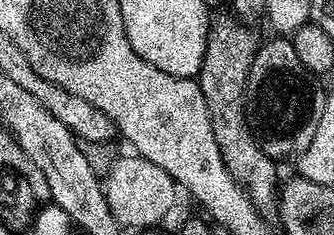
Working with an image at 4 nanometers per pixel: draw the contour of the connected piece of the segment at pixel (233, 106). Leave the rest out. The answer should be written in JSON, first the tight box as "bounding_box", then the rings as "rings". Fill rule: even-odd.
{"bounding_box":[197,16,281,216],"rings":[[[230,16],[231,18],[219,18],[210,23],[207,32],[207,47],[205,48],[205,56],[203,57],[203,63],[199,69],[197,75],[197,81],[199,87],[201,88],[201,96],[205,96],[205,104],[209,108],[209,120],[213,124],[213,140],[217,140],[217,148],[221,148],[221,160],[226,164],[227,171],[233,176],[235,183],[239,185],[241,189],[249,196],[249,200],[258,208],[260,214],[264,216],[271,216],[276,213],[277,210],[277,195],[279,193],[279,187],[281,185],[281,177],[275,171],[275,166],[277,166],[276,159],[269,157],[264,150],[260,148],[257,144],[257,140],[253,136],[253,132],[249,128],[249,120],[247,119],[247,81],[249,80],[249,68],[253,64],[253,56],[259,51],[261,45],[260,39],[255,39],[255,34],[250,30],[250,25],[244,24],[238,17]]]}

